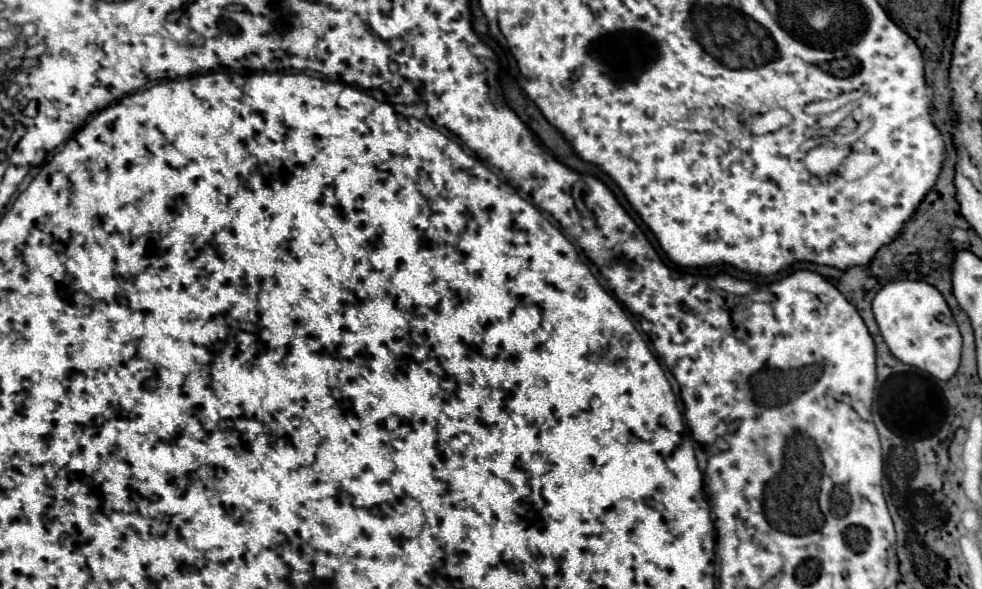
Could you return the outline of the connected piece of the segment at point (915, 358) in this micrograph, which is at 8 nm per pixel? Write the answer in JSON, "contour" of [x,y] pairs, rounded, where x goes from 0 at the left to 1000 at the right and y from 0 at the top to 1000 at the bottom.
{"contour":[[[930,475],[905,479],[889,506],[889,533],[901,584],[913,611],[946,632],[956,645],[966,645],[975,632],[979,608],[979,567],[954,489]]]}

